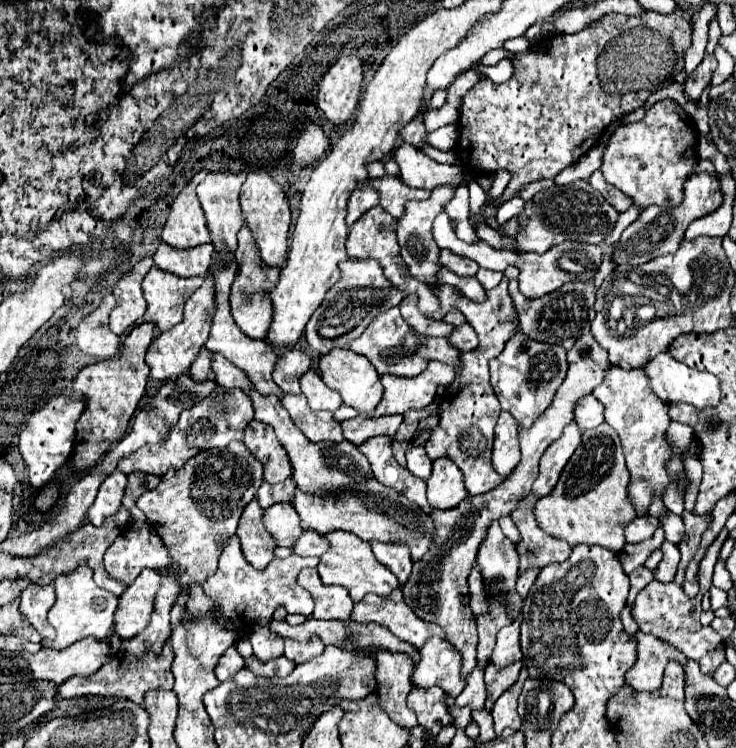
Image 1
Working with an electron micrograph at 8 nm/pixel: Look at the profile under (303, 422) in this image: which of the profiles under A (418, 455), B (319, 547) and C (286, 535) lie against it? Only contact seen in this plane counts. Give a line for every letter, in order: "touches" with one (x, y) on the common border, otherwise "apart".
A: apart
B: apart
C: apart

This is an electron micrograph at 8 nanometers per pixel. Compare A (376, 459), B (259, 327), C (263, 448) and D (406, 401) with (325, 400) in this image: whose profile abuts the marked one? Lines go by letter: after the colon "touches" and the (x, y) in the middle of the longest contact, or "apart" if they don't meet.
A: apart
B: apart
C: apart
D: apart

